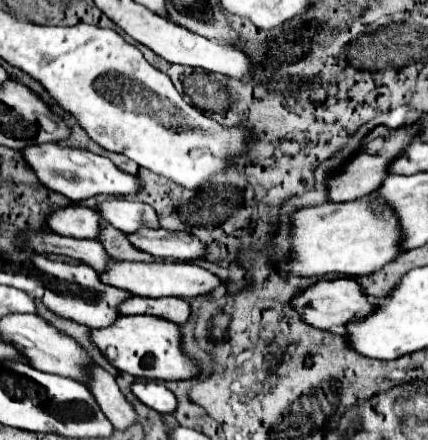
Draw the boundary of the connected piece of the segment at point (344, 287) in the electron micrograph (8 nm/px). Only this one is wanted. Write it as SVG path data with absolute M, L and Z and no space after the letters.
M336 278L336 280L320 280L302 294L296 296L296 302L292 304L302 318L312 324L314 328L320 330L330 330L330 332L344 332L344 328L350 322L364 320L368 314L374 314L378 306L368 300L364 288L354 280L354 278Z

